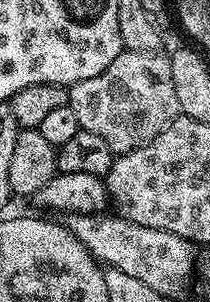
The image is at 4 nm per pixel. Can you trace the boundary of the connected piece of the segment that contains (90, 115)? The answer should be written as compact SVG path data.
M123 51L96 78L69 85L69 106L76 114L79 129L104 138L115 154L143 148L160 134L180 113L176 102L176 86L172 86L172 66L165 51Z

